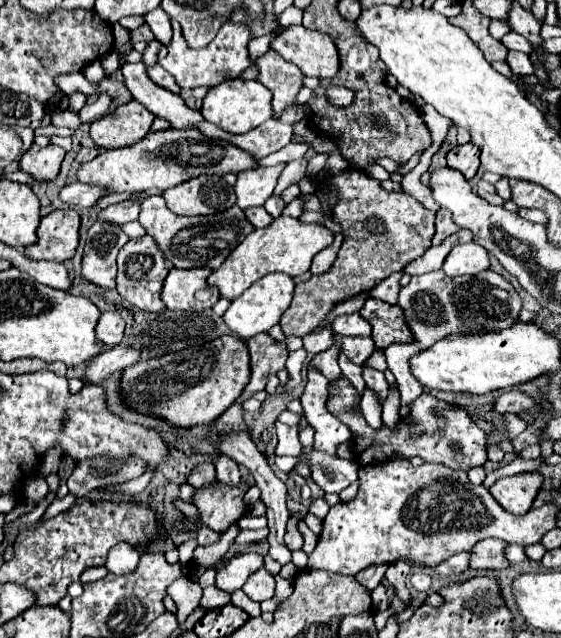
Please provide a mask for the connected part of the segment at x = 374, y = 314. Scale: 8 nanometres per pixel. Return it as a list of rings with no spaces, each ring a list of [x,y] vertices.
[[[367,298],[361,316],[371,324],[377,350],[385,350],[395,342],[411,342],[413,334],[403,318],[403,310],[399,306],[385,304],[375,298]]]

